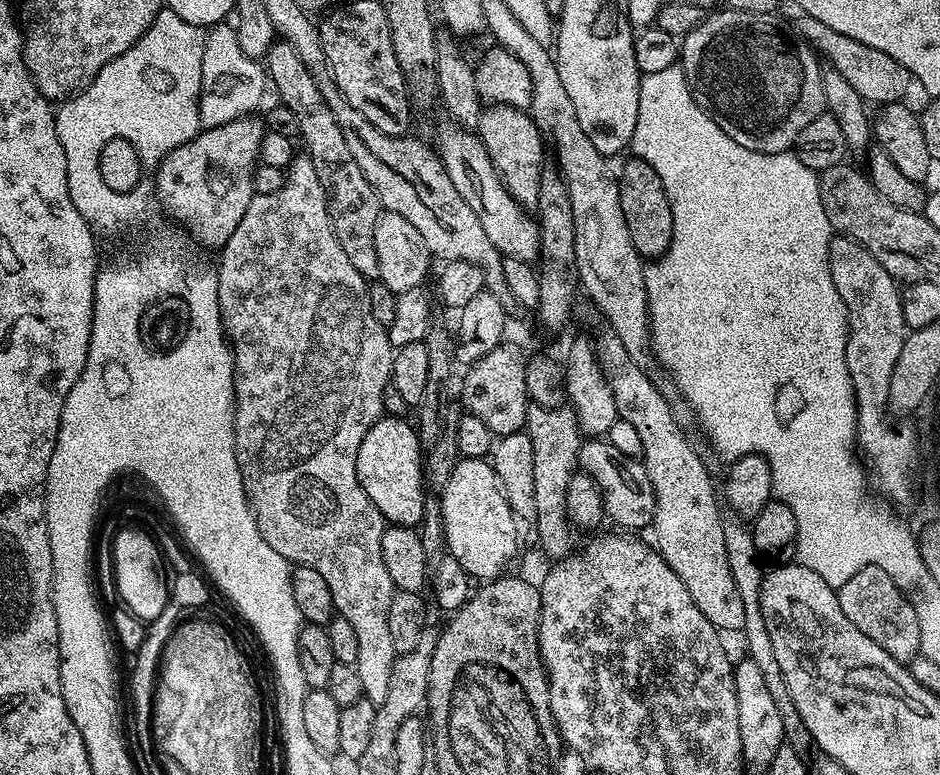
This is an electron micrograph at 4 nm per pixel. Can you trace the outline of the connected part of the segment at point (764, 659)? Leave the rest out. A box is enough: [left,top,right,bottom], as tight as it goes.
[724,519,810,753]

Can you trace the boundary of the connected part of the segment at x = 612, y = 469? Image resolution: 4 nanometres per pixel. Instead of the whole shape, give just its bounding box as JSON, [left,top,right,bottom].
[578,438,656,530]

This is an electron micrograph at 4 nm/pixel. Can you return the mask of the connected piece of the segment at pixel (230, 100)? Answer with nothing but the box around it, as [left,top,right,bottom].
[200,22,266,128]

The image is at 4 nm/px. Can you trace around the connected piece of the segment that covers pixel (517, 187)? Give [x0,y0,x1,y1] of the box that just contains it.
[478,102,546,209]

